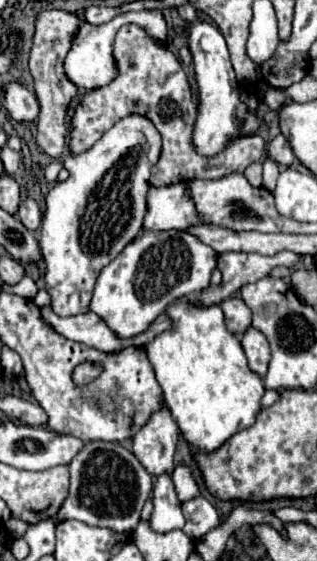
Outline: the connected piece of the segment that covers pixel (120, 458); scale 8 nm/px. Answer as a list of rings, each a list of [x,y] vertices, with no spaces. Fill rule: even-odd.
[[[87,442],[83,452],[75,456],[69,464],[71,488],[69,496],[57,512],[57,522],[61,520],[81,520],[89,526],[105,526],[117,532],[133,532],[139,524],[141,508],[151,494],[153,476],[141,466],[141,462],[119,442]]]

